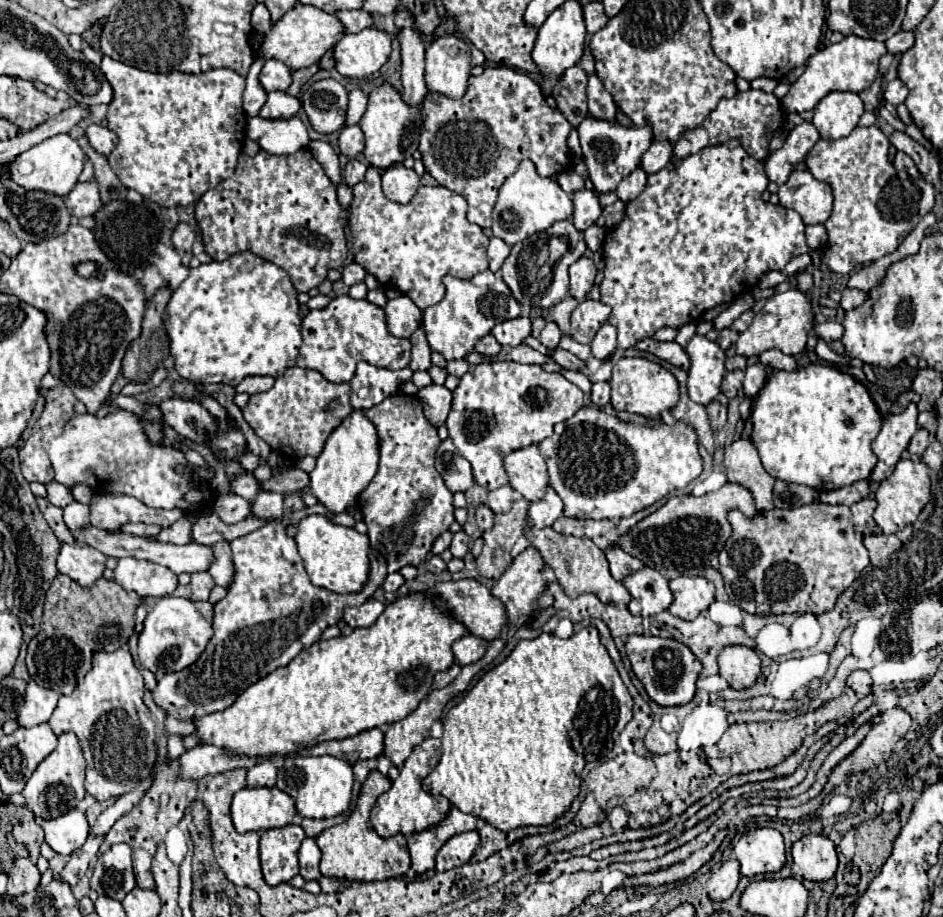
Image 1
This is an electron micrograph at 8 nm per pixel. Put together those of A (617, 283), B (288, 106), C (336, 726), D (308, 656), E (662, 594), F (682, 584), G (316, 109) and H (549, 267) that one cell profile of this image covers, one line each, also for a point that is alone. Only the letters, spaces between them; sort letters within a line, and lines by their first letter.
A
B
C D
E
F
G
H

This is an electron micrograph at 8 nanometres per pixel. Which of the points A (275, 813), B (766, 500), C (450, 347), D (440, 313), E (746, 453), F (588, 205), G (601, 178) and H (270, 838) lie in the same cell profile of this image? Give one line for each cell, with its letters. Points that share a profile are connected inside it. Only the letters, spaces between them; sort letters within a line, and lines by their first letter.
A
B E
C D
F
G
H

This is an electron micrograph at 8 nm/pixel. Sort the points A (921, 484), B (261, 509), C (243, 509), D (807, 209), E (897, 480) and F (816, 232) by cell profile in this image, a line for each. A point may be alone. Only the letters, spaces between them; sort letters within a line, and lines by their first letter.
A E
B
C
D
F

